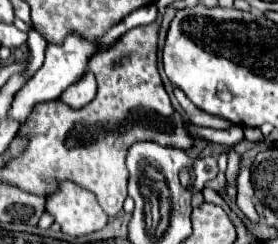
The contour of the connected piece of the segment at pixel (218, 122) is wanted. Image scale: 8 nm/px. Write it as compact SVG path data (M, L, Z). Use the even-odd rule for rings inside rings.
M175 88L175 98L177 98L177 102L181 104L181 108L185 110L185 114L187 114L187 118L189 118L191 124L219 130L228 129L233 125L228 120L218 116L211 116L211 114L207 114L206 112L203 112L203 110L195 108L179 88Z

